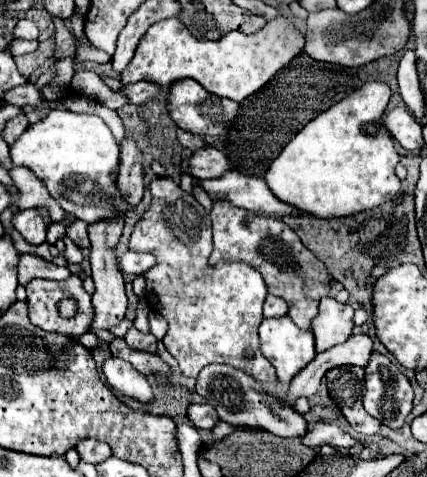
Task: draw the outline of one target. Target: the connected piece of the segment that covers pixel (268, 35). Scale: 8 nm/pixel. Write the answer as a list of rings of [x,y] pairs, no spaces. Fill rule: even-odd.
[[[176,17],[154,23],[142,37],[134,59],[122,73],[122,83],[150,81],[156,85],[172,85],[178,79],[196,79],[208,93],[232,101],[244,101],[266,85],[282,67],[288,65],[304,47],[304,35],[286,17],[268,21],[260,31],[246,35],[228,31],[216,41],[196,39]]]

